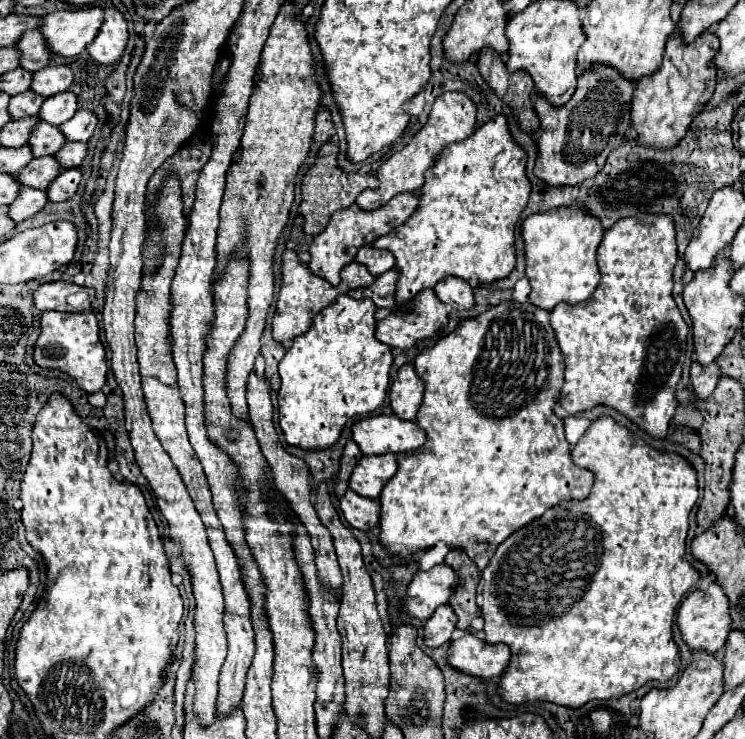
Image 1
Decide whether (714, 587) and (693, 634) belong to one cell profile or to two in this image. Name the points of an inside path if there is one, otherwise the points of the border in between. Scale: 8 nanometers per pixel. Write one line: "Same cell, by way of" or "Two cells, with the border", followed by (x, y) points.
Same cell, by way of (717, 610), (693, 633)

